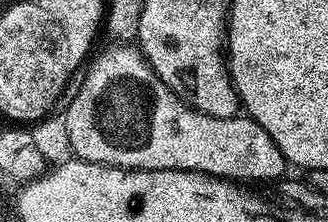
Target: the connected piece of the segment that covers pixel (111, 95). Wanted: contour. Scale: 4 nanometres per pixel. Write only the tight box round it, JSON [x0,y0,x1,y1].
[62,45,289,181]

